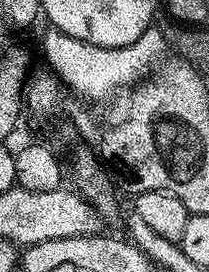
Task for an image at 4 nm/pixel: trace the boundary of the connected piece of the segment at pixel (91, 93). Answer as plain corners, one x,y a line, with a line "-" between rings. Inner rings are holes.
48,28
43,37
43,57
51,64
50,72
64,86
71,88
74,95
85,95
91,103
103,101
114,93
130,90
149,77
152,71
164,60
165,33
161,28
146,29
133,43
125,47
101,47
82,42
63,34
59,29

